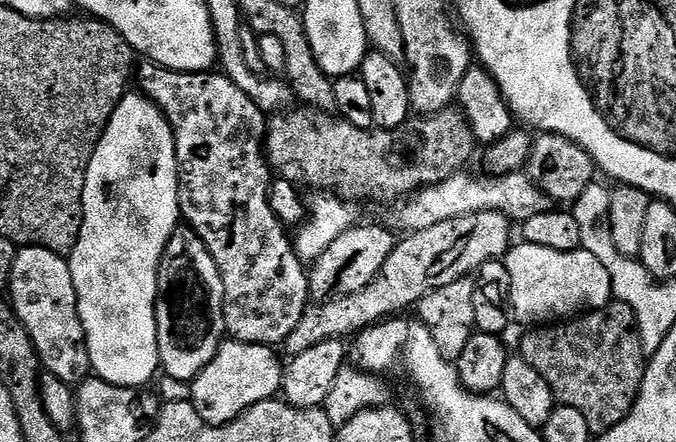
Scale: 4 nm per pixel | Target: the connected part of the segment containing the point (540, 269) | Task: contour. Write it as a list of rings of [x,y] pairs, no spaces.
[[[520,242],[507,253],[506,263],[510,270],[512,316],[528,324],[524,326],[564,322],[593,308],[604,308],[613,299],[612,275],[589,252],[559,252]]]

